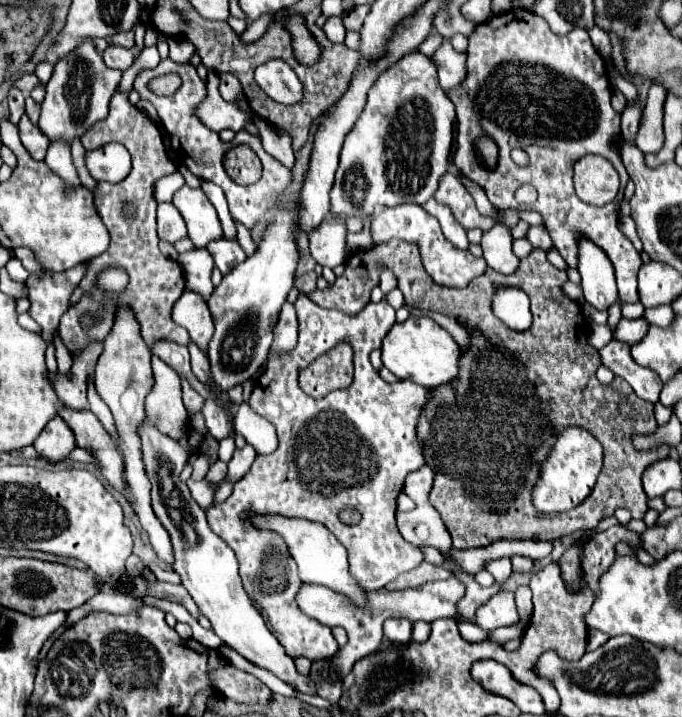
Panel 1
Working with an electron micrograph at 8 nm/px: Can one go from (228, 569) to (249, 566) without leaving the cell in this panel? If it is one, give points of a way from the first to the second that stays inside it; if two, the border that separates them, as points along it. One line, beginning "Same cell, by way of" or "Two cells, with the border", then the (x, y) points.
Two cells, with the border (207, 519), (212, 530), (220, 538), (223, 538), (234, 551), (239, 562), (239, 575), (244, 590), (264, 619)

